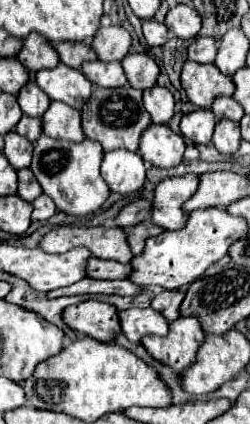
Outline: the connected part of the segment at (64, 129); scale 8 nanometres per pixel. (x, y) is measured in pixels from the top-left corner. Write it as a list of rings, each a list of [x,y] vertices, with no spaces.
[[[51,102],[49,110],[43,114],[41,120],[43,120],[43,132],[51,138],[73,140],[73,142],[85,140],[79,110],[63,102]]]

